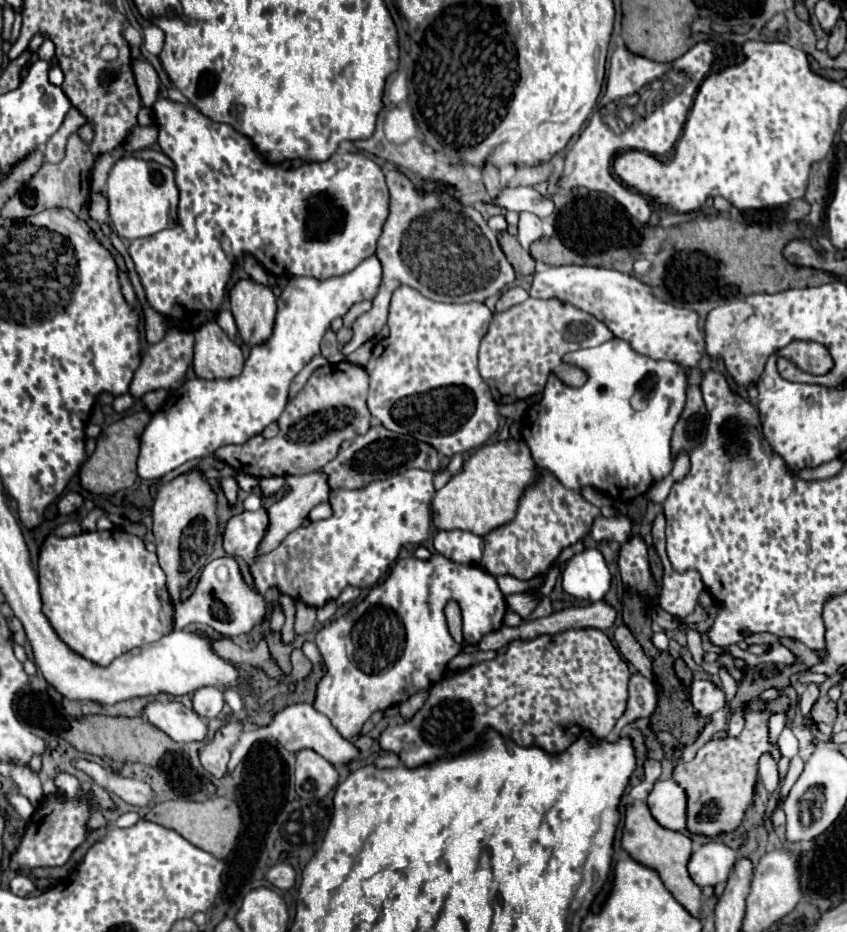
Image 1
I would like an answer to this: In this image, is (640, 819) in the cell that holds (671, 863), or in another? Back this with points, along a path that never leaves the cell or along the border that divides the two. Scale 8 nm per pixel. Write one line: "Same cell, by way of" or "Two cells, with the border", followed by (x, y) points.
Same cell, by way of (652, 843)

